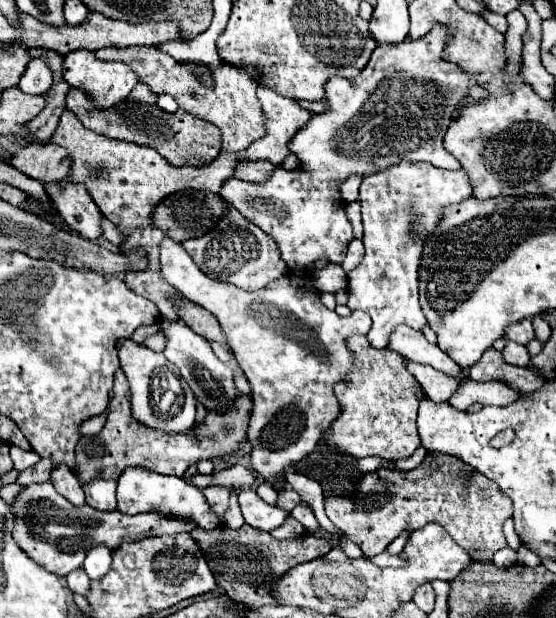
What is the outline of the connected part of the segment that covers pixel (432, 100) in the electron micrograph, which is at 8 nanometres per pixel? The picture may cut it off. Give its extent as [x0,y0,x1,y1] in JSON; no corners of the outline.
[218,26,476,268]

